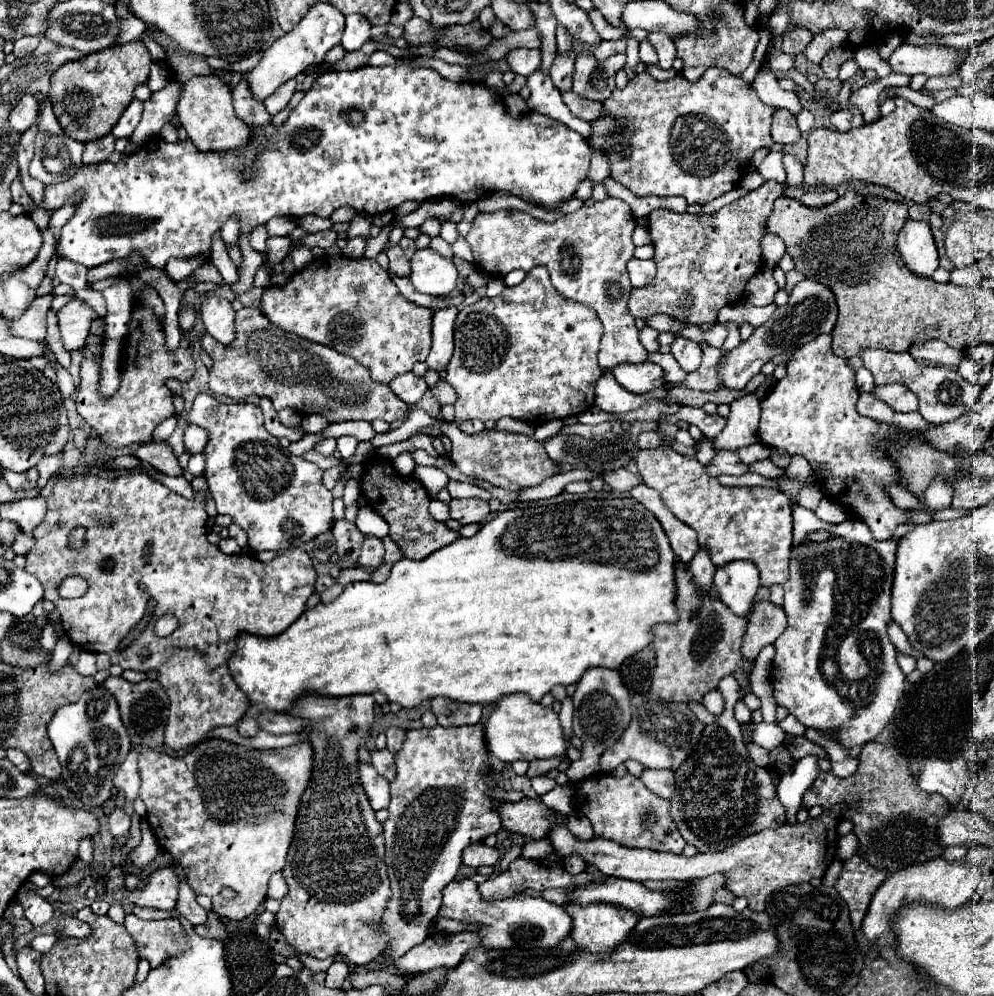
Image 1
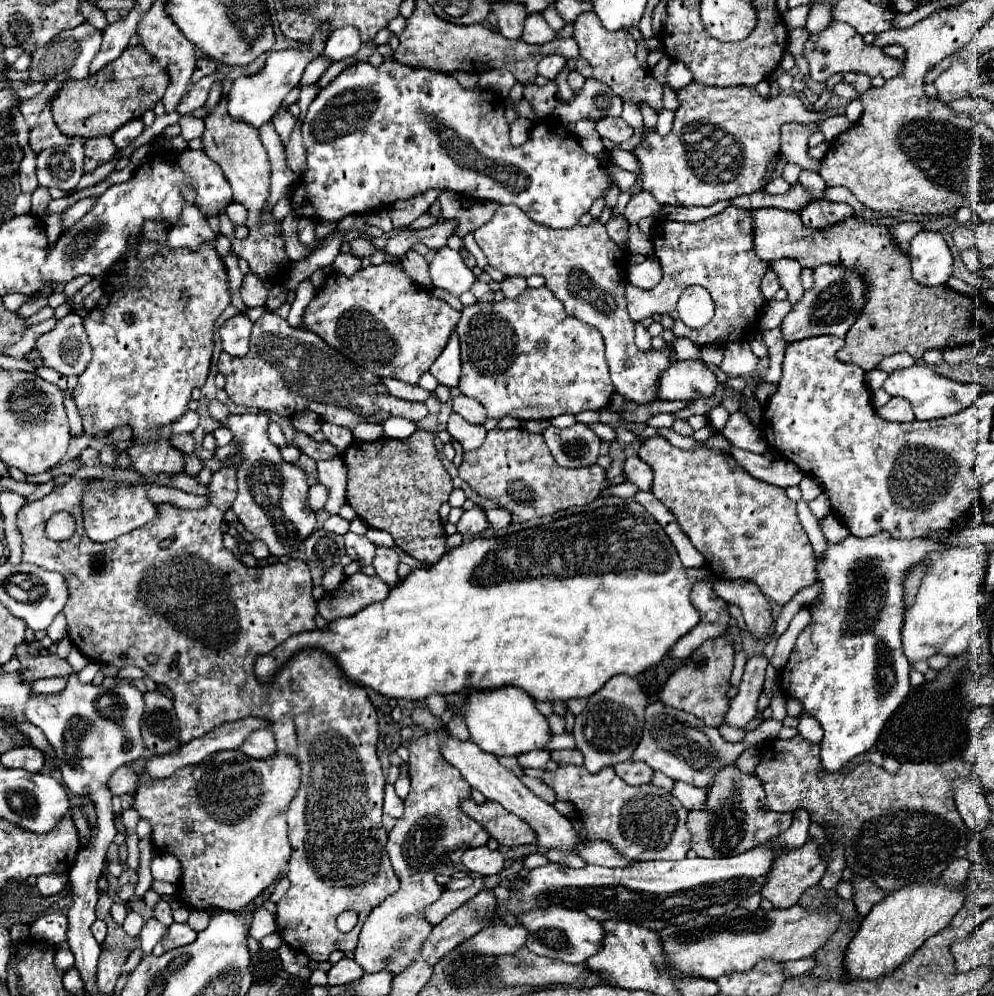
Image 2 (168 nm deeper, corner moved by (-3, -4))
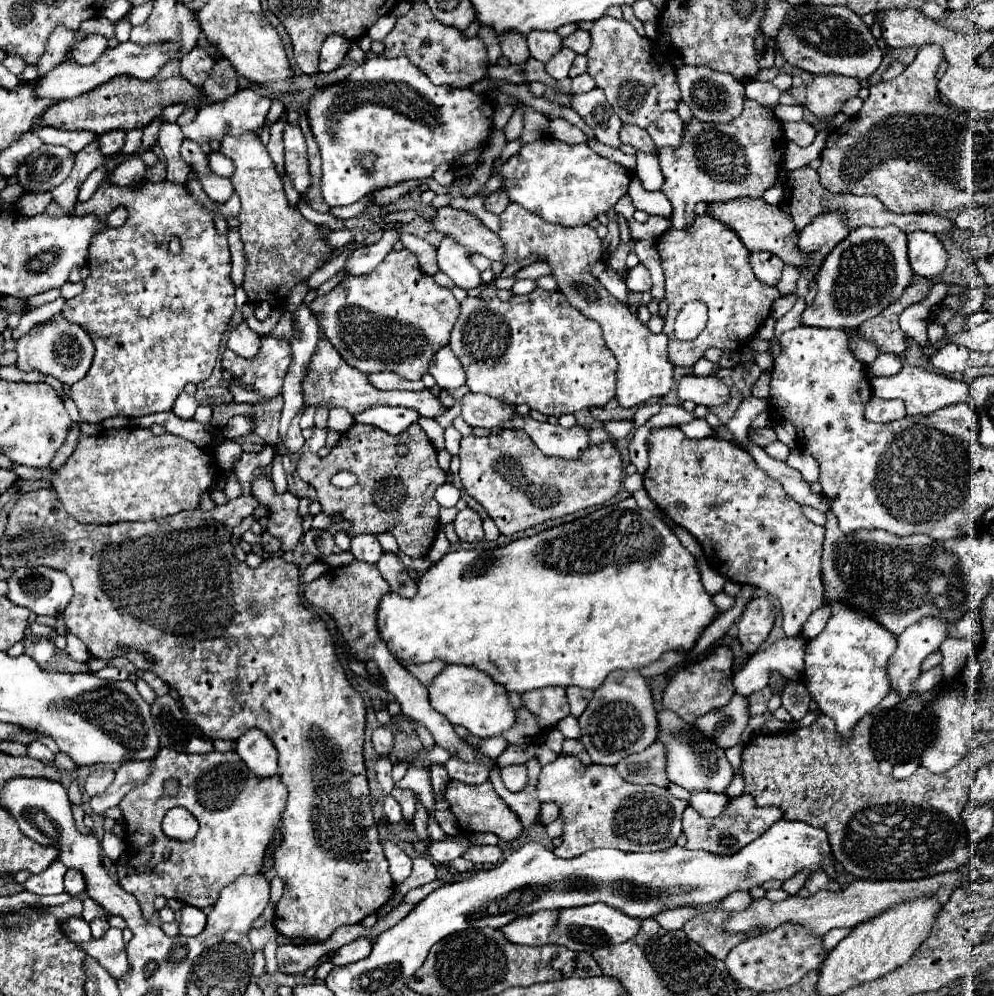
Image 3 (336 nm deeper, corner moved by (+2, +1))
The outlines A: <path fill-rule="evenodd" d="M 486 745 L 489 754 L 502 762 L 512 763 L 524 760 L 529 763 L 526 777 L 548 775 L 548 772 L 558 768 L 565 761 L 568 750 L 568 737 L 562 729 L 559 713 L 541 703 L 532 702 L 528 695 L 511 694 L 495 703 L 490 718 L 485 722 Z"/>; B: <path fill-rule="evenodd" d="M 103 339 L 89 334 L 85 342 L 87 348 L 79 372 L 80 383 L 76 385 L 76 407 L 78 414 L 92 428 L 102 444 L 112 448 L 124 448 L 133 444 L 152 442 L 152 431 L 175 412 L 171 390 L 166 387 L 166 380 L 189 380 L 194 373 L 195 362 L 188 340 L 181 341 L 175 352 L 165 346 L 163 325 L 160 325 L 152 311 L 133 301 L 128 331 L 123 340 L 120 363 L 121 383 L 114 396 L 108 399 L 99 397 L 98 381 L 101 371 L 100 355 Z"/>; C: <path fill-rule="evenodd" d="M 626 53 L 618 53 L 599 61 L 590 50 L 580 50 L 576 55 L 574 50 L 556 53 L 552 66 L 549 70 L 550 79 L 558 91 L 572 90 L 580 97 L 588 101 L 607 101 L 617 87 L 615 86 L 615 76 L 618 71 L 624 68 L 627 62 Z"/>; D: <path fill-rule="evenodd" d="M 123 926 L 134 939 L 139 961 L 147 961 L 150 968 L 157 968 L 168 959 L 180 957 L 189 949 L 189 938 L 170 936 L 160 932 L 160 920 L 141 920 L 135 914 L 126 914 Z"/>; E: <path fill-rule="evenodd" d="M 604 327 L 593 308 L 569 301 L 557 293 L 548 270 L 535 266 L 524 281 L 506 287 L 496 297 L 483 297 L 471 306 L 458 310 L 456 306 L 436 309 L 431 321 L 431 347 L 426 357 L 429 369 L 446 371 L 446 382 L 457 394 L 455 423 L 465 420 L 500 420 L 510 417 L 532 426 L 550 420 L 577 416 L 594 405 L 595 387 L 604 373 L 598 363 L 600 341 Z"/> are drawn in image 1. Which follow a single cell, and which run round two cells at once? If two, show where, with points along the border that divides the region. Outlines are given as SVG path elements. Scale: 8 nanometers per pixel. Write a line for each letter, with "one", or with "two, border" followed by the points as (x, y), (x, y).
A: two, border (564, 756), (538, 758), (529, 763)
B: one
C: two, border (576, 55), (574, 58), (571, 89)
D: one
E: two, border (459, 310), (454, 320), (452, 331), (453, 349), (445, 369)

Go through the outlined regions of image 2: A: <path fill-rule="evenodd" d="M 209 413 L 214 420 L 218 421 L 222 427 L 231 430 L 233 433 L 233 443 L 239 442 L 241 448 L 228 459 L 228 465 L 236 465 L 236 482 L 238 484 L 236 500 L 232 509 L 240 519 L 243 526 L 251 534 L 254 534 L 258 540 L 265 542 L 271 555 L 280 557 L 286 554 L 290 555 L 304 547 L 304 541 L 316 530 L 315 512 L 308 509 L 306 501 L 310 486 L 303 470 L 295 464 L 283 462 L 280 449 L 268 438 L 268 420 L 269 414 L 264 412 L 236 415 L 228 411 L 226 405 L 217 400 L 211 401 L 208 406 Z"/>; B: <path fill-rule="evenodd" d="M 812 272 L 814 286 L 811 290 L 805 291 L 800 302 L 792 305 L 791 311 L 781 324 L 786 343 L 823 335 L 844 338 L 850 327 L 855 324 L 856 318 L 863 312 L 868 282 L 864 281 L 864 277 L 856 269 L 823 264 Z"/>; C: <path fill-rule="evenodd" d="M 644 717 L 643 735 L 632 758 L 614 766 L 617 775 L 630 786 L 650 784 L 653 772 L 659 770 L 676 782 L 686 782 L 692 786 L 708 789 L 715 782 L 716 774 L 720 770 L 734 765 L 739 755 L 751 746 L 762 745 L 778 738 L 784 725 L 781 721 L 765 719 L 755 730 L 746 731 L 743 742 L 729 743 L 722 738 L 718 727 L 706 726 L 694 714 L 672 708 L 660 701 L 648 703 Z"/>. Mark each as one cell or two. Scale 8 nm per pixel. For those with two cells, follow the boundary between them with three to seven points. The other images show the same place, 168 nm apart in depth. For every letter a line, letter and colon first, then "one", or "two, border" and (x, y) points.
A: one
B: one
C: two, border (630, 761), (644, 761), (654, 770)

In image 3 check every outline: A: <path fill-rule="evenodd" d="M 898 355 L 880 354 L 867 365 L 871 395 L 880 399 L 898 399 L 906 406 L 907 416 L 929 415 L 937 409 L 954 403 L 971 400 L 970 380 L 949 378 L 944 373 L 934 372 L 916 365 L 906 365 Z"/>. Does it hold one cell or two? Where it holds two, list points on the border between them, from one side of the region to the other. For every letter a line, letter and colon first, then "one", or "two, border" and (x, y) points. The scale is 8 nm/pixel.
A: two, border (903, 364), (893, 374), (870, 377)

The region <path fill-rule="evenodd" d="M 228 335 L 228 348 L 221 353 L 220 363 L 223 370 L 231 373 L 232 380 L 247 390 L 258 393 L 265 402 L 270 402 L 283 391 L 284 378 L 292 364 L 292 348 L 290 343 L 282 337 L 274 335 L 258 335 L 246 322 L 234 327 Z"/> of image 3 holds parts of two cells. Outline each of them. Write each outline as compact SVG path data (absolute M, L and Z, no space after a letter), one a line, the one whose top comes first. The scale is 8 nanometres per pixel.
M246 322L234 327L228 335L227 349L234 351L242 358L254 357L259 351L259 335Z
M259 335L259 351L251 358L242 358L234 351L226 349L221 353L220 363L223 370L231 373L232 380L247 390L251 389L258 393L265 402L270 402L283 391L284 378L288 374L288 368L292 364L292 348L290 343L282 337L274 335Z

